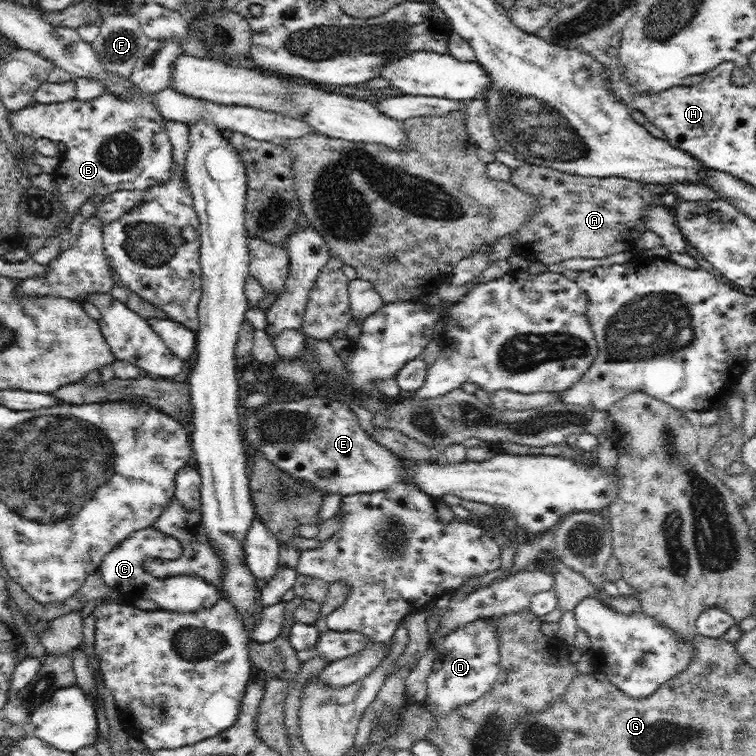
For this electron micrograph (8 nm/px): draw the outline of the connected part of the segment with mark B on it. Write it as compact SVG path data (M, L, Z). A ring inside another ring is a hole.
M171 36L149 39L129 78L135 88L130 98L126 95L120 99L102 92L87 101L74 98L45 105L37 103L9 112L8 121L14 131L35 139L46 138L54 143L66 144L66 150L59 156L59 165L53 173L62 197L64 216L57 233L46 239L43 248L33 254L34 261L46 267L61 254L60 242L70 238L66 222L70 223L83 203L92 200L93 196L107 196L122 190L144 192L171 179L173 147L166 129L167 121L150 98L171 86L175 60L184 55L184 49L181 42L174 42Z

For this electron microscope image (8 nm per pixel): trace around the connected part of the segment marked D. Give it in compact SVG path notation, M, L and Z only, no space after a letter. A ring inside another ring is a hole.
M474 620L444 637L443 644L438 647L438 654L434 660L432 673L427 678L428 689L425 705L436 713L448 714L464 704L472 704L480 696L487 693L498 680L501 663L500 646L498 645L498 635L495 626L487 620Z

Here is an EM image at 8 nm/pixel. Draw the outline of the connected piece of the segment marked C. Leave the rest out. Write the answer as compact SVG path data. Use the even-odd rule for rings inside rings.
M143 528L132 532L126 540L123 540L116 548L112 548L104 555L99 566L99 571L104 582L119 592L127 601L135 601L139 598L150 598L158 604L161 610L188 613L201 609L212 609L222 597L220 588L204 581L204 578L196 575L176 575L156 578L149 574L145 568L148 559L160 559L162 561L176 560L182 554L182 545L174 536L170 536L154 529Z

